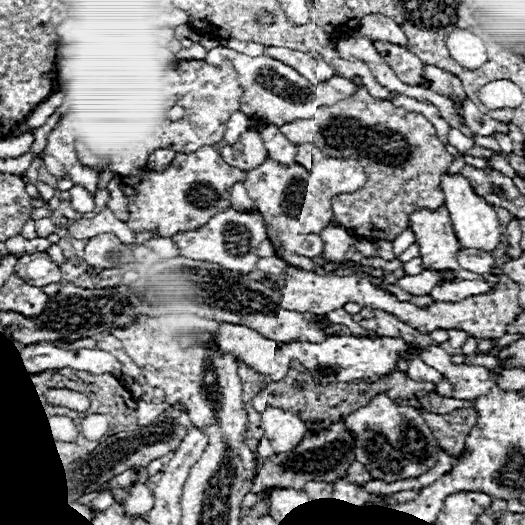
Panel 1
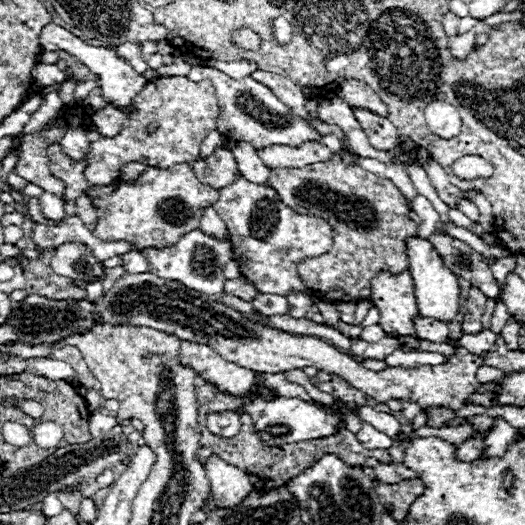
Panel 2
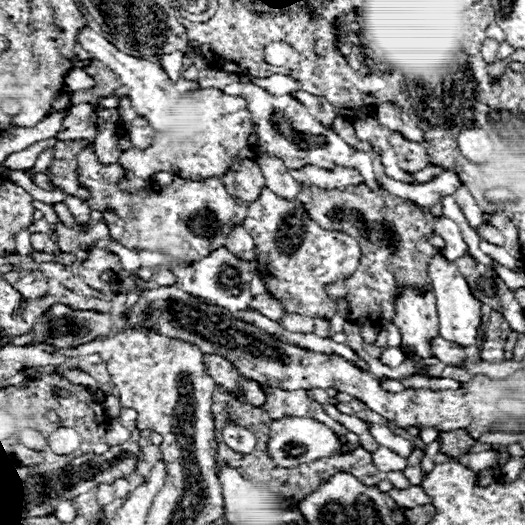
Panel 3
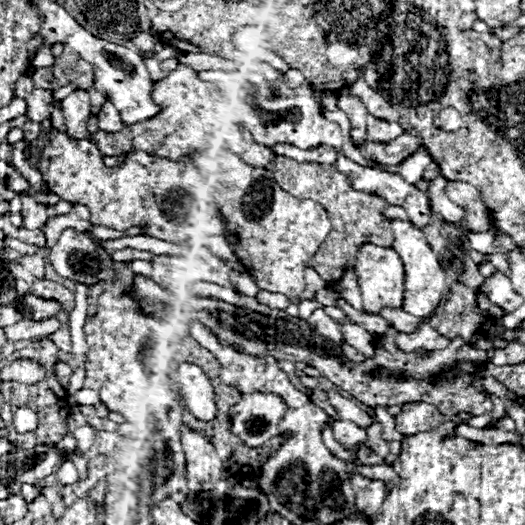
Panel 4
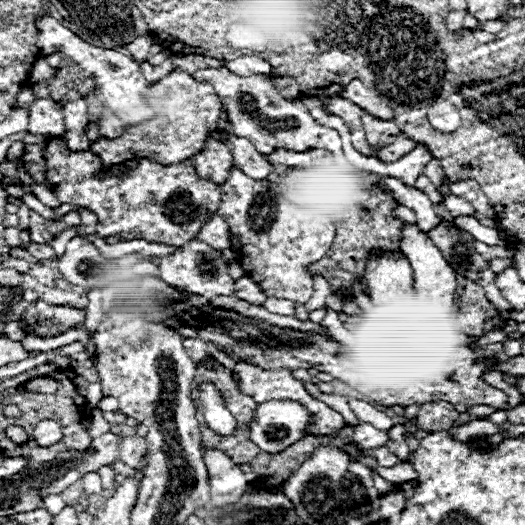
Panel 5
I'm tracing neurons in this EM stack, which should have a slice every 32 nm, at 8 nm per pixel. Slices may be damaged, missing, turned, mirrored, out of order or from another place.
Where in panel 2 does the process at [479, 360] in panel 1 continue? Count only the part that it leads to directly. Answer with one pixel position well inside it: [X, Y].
[455, 435]

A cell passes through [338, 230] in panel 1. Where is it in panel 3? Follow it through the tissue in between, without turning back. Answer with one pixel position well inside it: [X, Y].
[322, 327]

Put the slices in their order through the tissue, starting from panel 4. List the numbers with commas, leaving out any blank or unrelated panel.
4, 5, 3, 2, 1

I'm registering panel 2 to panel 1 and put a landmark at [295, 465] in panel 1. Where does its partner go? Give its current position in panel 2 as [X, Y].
[240, 522]

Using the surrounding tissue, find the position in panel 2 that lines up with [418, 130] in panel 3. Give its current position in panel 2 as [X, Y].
[386, 106]

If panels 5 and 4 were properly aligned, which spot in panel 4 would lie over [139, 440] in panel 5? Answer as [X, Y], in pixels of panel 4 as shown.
[119, 435]

